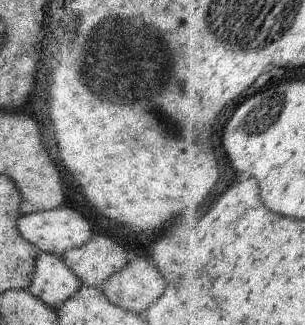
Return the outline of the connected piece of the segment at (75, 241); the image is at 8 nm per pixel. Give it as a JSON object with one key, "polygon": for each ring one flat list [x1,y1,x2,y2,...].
{"polygon":[[65,204,53,210,21,215,17,221,17,230,27,242,37,246,41,253,54,254,60,258,68,250,83,246,94,234,85,216]]}

